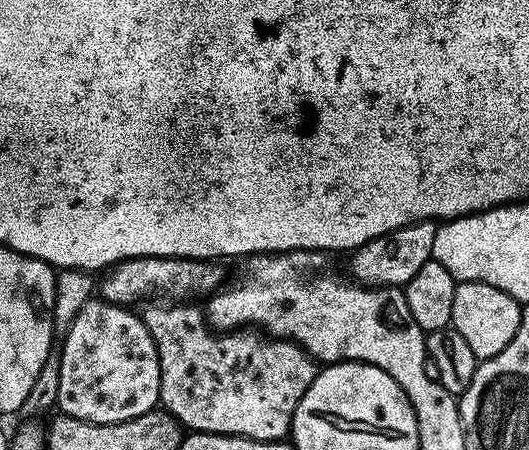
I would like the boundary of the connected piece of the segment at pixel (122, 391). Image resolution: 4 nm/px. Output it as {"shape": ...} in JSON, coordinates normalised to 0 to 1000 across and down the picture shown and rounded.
{"shape":[[[180,660],[161,673],[115,760],[108,907],[146,933],[216,942],[289,913],[301,898],[301,784],[267,702]]]}

